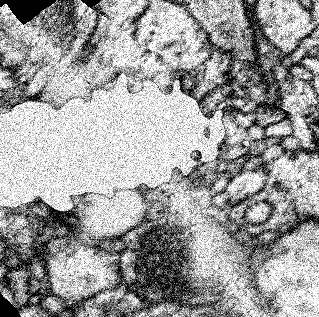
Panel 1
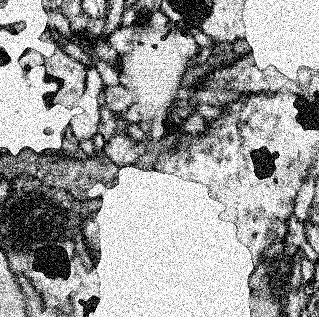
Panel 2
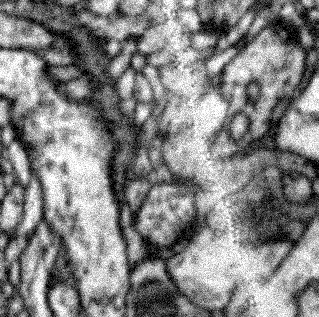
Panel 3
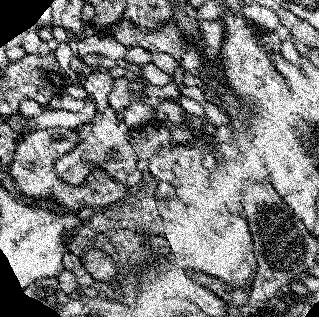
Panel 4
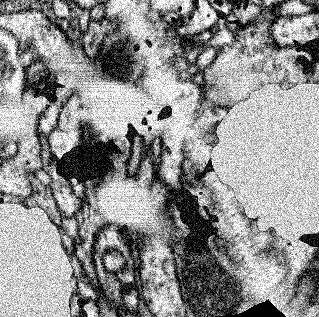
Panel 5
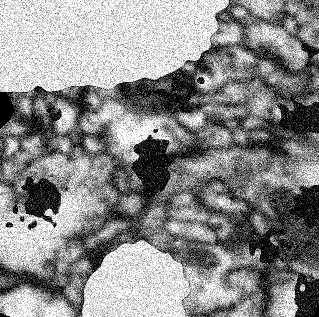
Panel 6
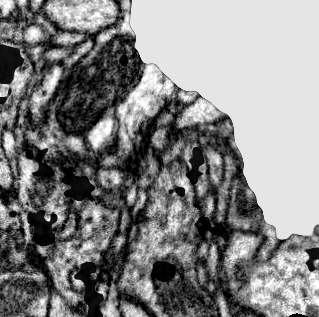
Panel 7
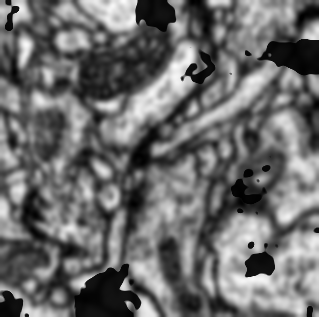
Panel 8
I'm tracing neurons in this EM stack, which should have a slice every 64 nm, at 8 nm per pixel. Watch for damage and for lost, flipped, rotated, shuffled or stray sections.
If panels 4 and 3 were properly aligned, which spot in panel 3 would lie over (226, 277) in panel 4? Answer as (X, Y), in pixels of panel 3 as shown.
(228, 292)

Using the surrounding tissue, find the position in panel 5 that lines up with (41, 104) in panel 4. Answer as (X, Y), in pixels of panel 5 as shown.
(262, 0)

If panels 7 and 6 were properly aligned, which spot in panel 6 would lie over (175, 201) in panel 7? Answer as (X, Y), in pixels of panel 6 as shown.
(221, 169)

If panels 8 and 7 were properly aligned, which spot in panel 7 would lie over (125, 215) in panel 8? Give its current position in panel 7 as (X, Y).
(122, 240)

